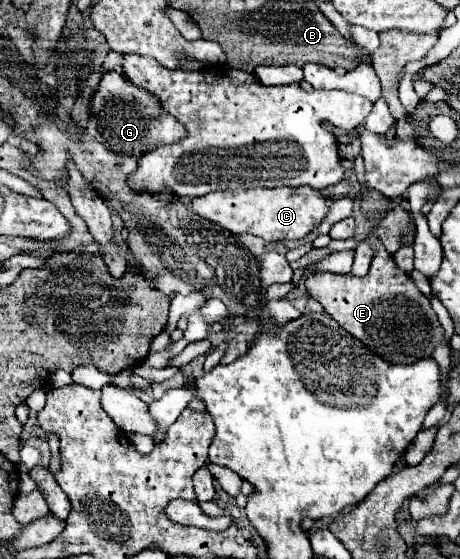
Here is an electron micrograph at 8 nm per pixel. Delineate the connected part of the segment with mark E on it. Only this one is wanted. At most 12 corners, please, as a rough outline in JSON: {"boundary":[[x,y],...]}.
{"boundary":[[374,229],[368,275],[306,289],[388,363],[432,357],[444,329]]}

